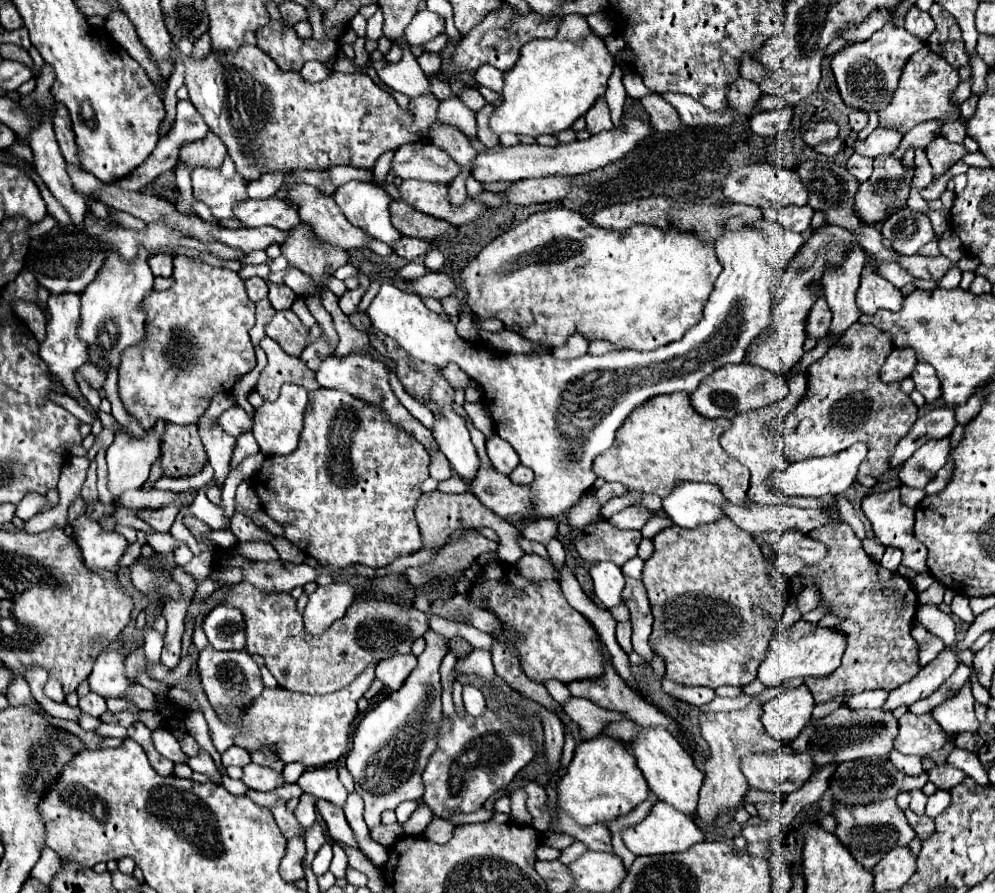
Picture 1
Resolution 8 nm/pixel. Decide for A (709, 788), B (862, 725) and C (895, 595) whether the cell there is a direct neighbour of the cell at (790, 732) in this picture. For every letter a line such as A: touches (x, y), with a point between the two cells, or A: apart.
A: touches (765, 728)
B: touches (799, 733)
C: touches (812, 696)

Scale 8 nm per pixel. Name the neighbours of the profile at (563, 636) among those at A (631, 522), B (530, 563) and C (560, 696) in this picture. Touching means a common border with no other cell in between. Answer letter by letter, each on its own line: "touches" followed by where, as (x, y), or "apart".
A: apart
B: touches (530, 580)
C: touches (556, 680)

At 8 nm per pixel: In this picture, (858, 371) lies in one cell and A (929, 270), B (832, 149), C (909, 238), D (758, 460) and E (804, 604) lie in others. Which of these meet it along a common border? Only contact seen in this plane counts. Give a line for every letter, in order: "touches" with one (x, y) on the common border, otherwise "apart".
A: apart
B: apart
C: apart
D: touches (782, 418)
E: apart

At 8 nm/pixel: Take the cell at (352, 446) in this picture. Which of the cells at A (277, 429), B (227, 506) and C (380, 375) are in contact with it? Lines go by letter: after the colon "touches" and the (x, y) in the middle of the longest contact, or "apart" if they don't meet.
A: touches (299, 434)
B: touches (259, 468)
C: touches (383, 413)

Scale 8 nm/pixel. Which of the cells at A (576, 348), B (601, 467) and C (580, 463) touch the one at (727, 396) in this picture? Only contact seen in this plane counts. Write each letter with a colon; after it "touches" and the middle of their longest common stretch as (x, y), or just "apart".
A: apart
B: touches (704, 415)
C: touches (714, 371)

